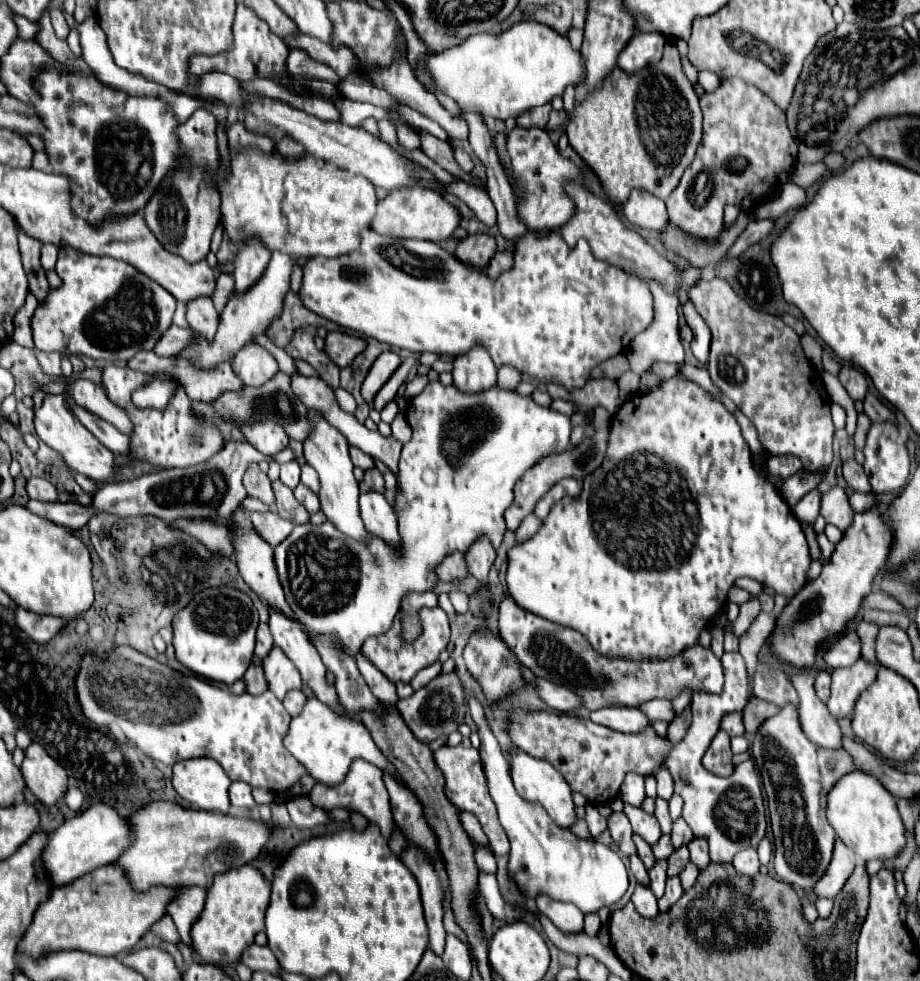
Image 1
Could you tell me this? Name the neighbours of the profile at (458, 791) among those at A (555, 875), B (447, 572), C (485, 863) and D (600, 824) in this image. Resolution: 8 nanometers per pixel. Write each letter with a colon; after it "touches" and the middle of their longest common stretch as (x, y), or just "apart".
A: touches (494, 801)
B: apart
C: touches (492, 851)
D: apart

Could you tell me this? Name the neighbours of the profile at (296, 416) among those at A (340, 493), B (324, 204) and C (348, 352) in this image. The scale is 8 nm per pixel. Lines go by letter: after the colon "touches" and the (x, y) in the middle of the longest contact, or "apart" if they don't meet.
A: touches (309, 424)
B: apart
C: apart

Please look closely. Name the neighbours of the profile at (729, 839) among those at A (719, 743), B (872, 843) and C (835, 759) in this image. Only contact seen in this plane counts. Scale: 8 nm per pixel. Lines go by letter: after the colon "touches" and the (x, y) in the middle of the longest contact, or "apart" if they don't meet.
A: touches (706, 768)
B: apart
C: touches (755, 766)

